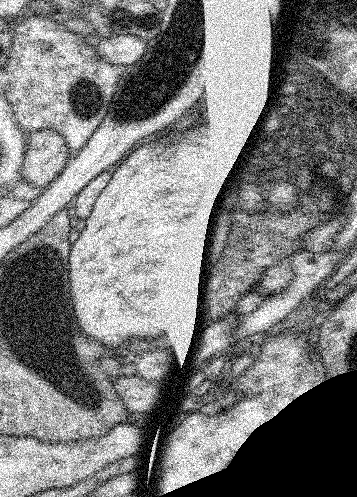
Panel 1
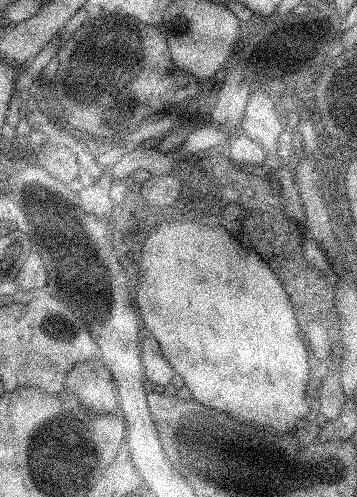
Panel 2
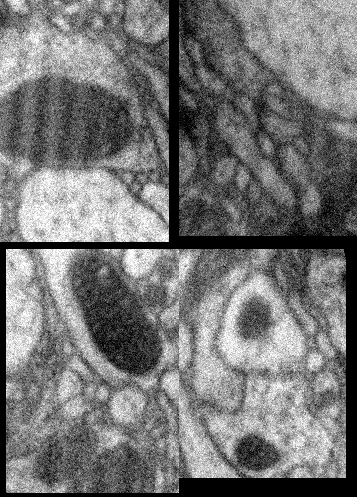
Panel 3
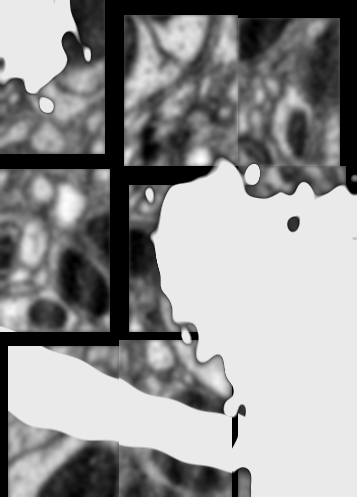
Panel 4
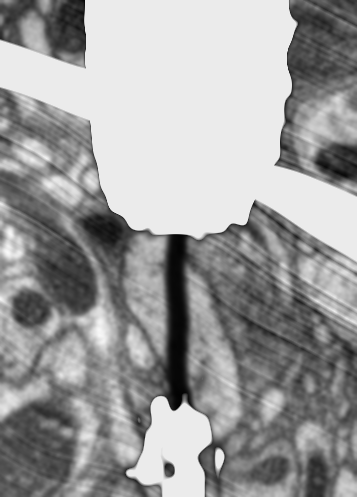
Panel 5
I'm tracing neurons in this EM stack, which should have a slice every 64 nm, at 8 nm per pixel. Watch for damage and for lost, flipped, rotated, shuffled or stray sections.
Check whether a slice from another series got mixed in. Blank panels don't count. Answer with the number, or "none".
none

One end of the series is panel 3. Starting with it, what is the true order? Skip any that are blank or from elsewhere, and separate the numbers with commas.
3, 1, 2, 5, 4

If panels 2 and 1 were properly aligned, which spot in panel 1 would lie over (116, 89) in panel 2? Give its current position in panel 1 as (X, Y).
(311, 21)

